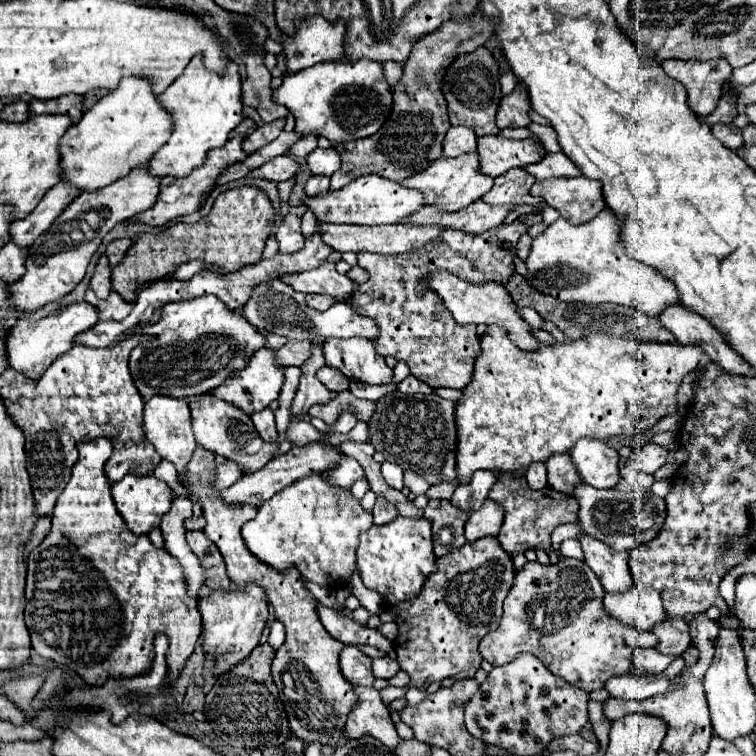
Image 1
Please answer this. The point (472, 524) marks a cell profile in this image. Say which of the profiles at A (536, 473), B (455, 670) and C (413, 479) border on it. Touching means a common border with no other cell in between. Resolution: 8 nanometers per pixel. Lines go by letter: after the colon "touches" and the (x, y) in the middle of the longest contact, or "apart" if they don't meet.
A: apart
B: touches (481, 536)
C: apart

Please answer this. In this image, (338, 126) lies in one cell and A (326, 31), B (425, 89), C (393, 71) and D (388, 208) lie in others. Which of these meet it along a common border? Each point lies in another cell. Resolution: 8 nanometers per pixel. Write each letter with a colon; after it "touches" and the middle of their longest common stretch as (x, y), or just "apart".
A: touches (315, 64)
B: touches (378, 129)
C: touches (384, 77)
D: apart

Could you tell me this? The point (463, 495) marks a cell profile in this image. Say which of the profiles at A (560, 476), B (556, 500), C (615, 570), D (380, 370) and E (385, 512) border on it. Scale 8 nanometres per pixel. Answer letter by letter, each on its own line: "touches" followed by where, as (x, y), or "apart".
A: apart
B: touches (492, 485)
C: apart
D: apart
E: apart

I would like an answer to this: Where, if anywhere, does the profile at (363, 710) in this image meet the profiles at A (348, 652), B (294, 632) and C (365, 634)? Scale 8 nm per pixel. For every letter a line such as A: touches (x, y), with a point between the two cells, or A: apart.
A: touches (362, 684)
B: touches (350, 709)
C: apart

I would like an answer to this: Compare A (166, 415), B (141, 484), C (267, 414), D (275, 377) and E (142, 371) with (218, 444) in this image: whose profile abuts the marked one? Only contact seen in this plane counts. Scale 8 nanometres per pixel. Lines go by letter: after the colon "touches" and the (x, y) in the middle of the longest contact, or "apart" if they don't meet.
A: touches (191, 422)
B: apart
C: touches (258, 432)
D: touches (231, 403)
E: touches (199, 394)

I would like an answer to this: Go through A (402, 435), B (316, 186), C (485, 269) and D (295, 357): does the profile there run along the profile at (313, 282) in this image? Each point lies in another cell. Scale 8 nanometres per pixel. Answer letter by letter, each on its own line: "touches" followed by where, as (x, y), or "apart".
A: apart
B: apart
C: touches (353, 292)
D: apart

